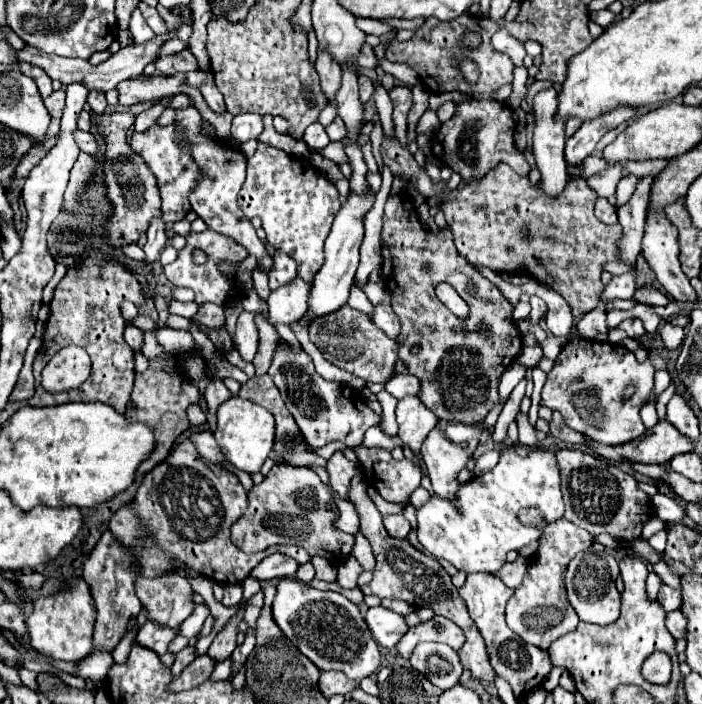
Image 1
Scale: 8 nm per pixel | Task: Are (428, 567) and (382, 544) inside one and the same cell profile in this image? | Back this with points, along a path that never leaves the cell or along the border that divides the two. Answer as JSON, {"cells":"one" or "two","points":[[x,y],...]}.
{"cells":"one","points":[[428,563],[418,557]]}

